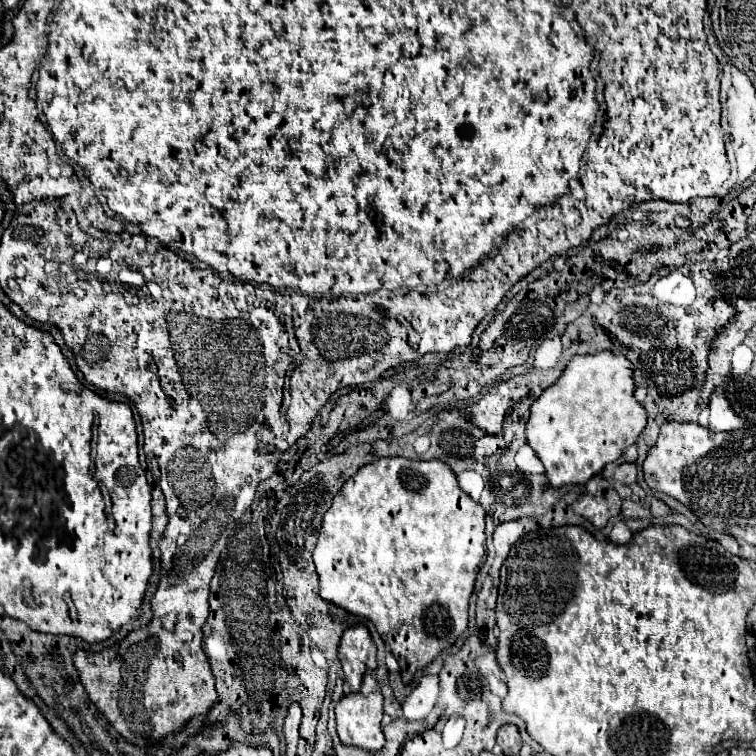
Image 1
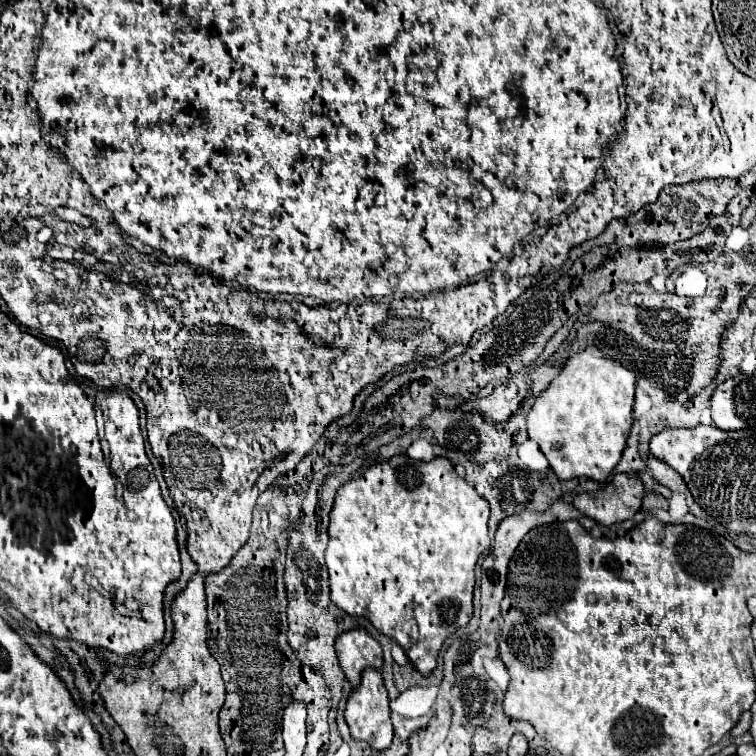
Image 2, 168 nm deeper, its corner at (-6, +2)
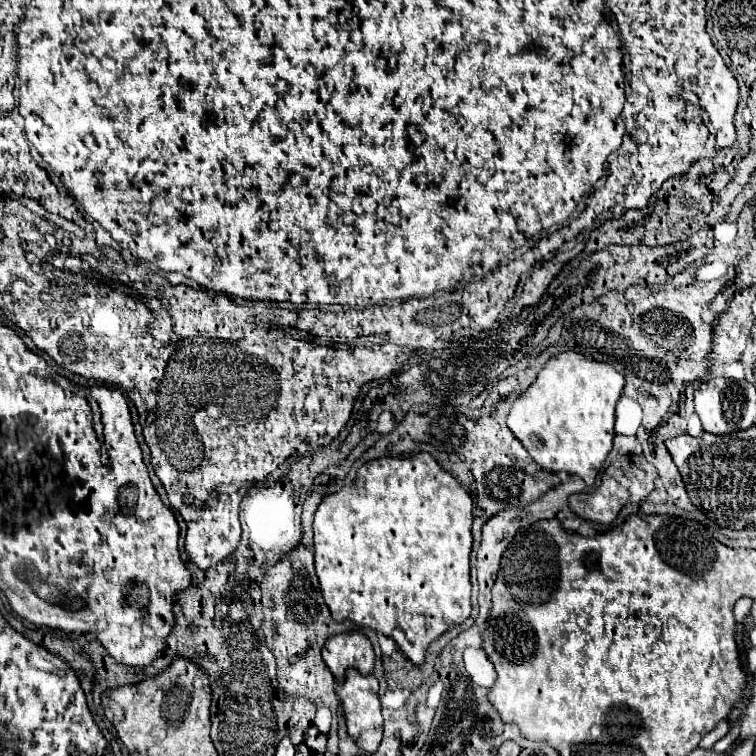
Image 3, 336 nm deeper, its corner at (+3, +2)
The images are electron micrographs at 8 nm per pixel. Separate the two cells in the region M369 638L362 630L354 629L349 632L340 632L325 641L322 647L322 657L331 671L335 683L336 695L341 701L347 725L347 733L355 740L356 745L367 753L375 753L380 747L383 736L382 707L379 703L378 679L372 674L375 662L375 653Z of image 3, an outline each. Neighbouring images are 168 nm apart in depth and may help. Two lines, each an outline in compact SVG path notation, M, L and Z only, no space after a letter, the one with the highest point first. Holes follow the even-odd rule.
M358 629L333 635L322 647L324 663L337 684L344 682L347 668L358 669L363 675L372 674L376 659L373 652L371 641Z
M347 668L344 682L335 687L336 695L341 701L344 717L347 725L347 733L355 740L356 745L367 753L375 753L380 747L383 736L382 707L379 703L378 691L380 689L378 679L373 674L363 675L358 669Z

